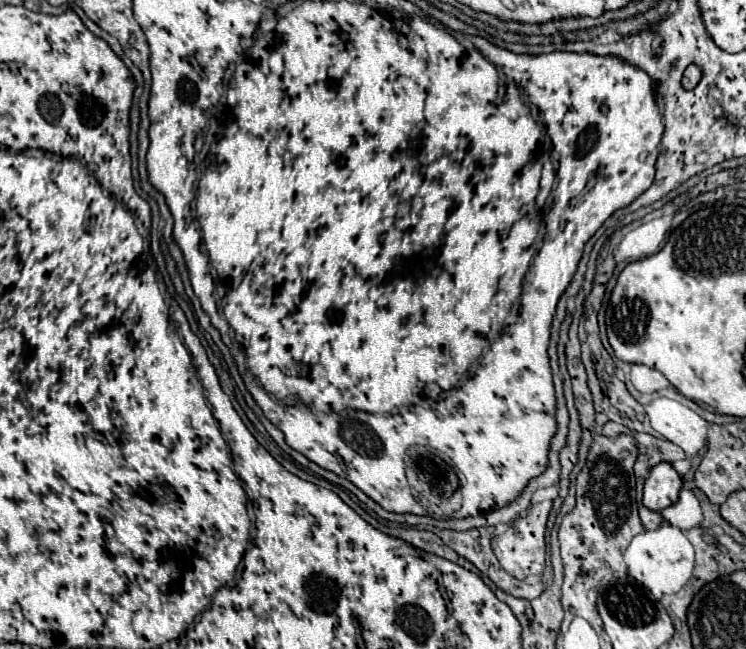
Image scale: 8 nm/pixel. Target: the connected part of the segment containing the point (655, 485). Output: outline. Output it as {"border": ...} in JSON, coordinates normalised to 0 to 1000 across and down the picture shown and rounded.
{"border":[[[885,712],[871,724],[871,733],[866,737],[861,773],[866,783],[885,789],[887,783],[909,770],[912,752],[914,752],[914,737],[903,724],[903,718],[895,712]]]}

